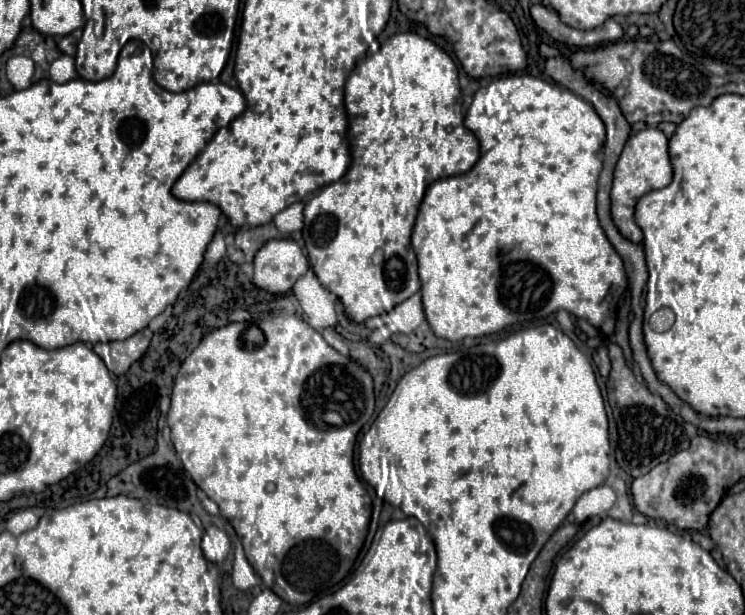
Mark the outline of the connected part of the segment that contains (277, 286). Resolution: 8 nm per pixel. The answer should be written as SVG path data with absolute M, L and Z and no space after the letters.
M270 239L254 257L254 283L268 293L288 293L308 269L308 259L294 239Z

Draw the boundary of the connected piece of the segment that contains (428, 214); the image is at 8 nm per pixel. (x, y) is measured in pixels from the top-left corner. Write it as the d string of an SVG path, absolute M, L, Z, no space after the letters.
M510 74L492 80L488 87L480 87L476 91L474 101L466 113L464 125L470 131L474 131L480 141L478 163L462 175L446 177L444 181L434 181L426 189L426 195L420 203L420 211L416 217L416 225L412 229L412 247L418 257L418 275L420 275L420 283L422 283L422 289L420 289L422 305L424 305L426 321L428 321L430 329L434 331L434 335L444 337L448 341L462 341L464 337L482 337L482 335L498 333L504 327L514 325L514 323L528 323L532 319L548 317L560 309L566 309L568 313L572 313L576 317L588 319L588 323L592 323L596 329L600 329L604 335L612 335L614 323L616 323L618 299L626 291L628 281L626 281L626 271L624 271L622 259L614 251L610 241L606 239L606 235L598 223L598 217L596 217L596 187L598 187L598 175L602 171L602 161L604 161L606 129L604 129L602 119L594 111L594 107L586 99L574 95L572 91L552 85L540 77Z

